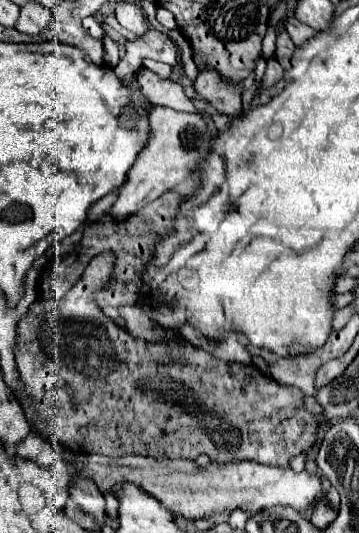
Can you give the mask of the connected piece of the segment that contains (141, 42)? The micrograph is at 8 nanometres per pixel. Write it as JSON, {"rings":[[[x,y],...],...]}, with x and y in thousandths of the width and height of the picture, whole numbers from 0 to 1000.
{"rings":[[[418,53],[407,64],[351,79],[345,109],[334,113],[334,120],[318,131],[340,150],[357,150],[379,139],[384,128],[396,128],[401,109],[446,113],[446,116],[462,116],[474,124],[501,120],[496,86],[474,75],[474,68],[462,60]]]}

